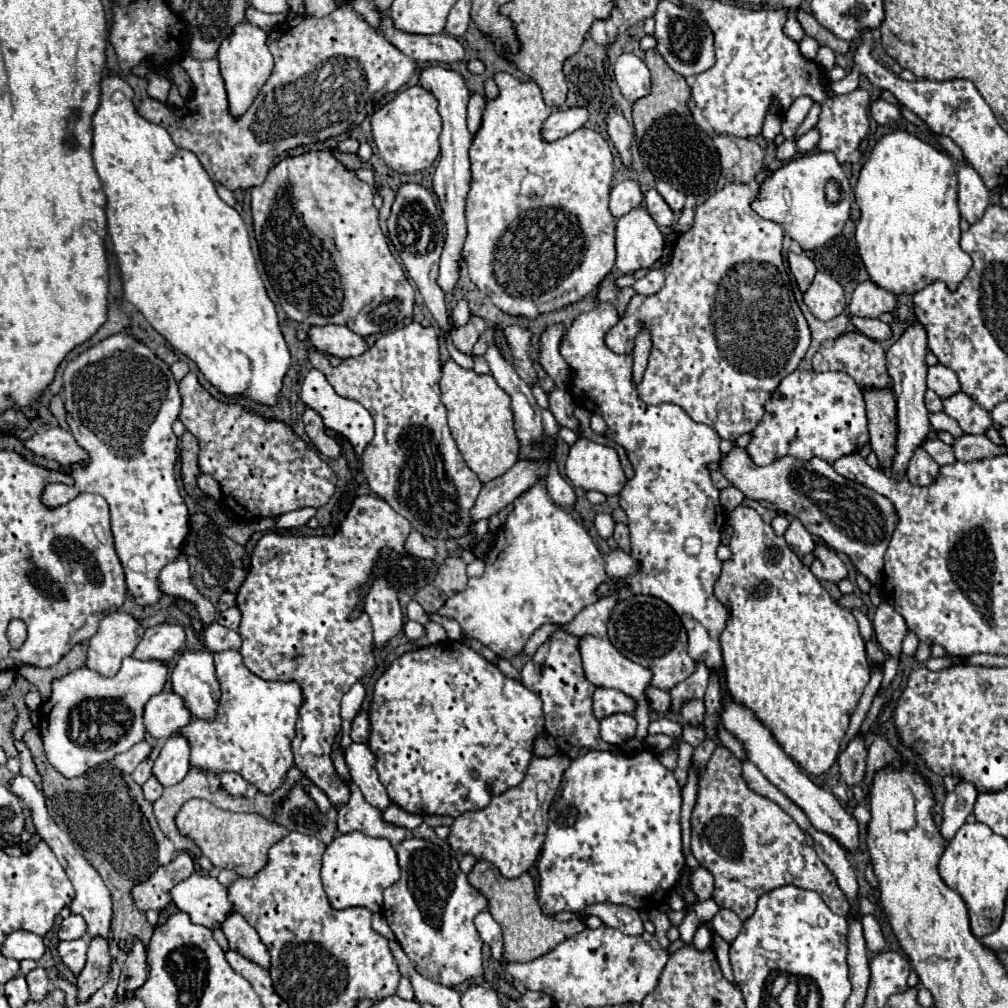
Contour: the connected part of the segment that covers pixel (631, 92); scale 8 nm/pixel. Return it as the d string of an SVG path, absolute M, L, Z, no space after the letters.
M632 53L618 57L614 65L614 79L630 103L636 103L650 91L650 71L646 63Z

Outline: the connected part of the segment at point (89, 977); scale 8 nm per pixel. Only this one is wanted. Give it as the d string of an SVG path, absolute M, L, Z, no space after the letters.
M92 939L88 947L88 961L78 975L78 1003L88 1001L108 979L110 971L110 941Z

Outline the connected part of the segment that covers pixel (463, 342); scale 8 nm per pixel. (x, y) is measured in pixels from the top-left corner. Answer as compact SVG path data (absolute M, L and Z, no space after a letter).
M470 317L470 321L464 327L452 329L452 343L456 345L458 351L470 355L474 343L478 341L478 337L484 329L486 329L486 323L482 317Z

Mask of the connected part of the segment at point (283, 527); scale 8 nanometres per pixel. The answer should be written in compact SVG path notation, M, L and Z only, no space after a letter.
M306 507L306 509L298 509L298 511L290 511L290 513L284 513L276 519L276 529L278 531L290 531L290 529L296 529L296 527L302 527L310 521L310 517L314 517L314 509L312 507Z

